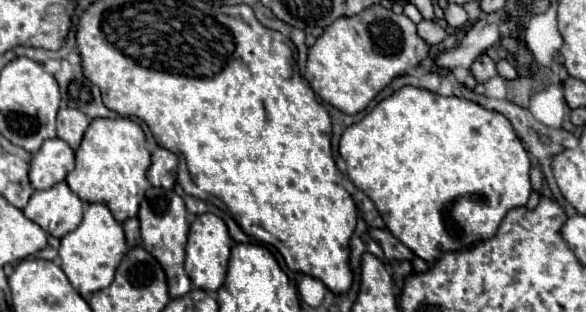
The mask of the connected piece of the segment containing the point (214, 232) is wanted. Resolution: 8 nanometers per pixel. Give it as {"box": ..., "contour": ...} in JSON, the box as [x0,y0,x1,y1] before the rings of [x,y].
{"box":[185,214,235,292],"contour":[[[201,214],[195,218],[195,222],[191,224],[189,230],[189,240],[185,246],[185,272],[191,278],[195,288],[207,290],[207,292],[215,292],[221,288],[221,284],[225,282],[225,274],[227,274],[227,262],[229,262],[229,252],[231,246],[235,242],[231,240],[227,226],[221,218],[217,218],[215,214]]]}

